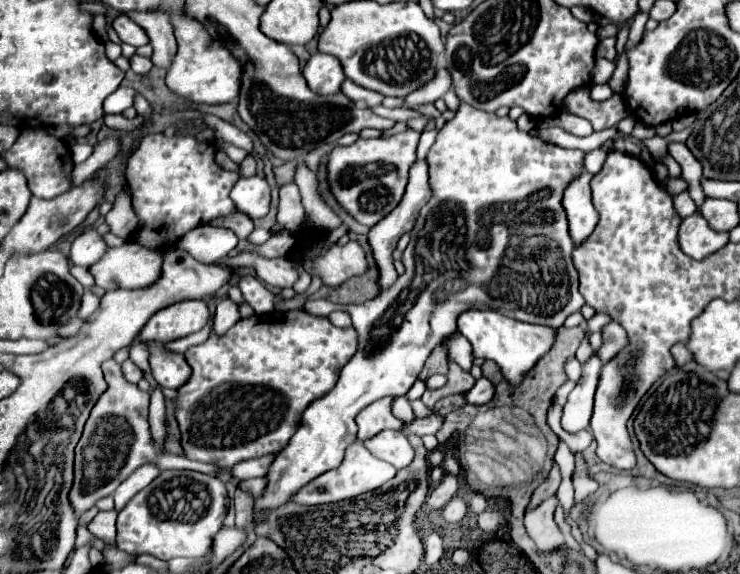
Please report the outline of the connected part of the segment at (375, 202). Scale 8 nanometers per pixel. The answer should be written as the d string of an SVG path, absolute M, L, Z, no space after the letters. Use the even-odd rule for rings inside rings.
M404 130L390 138L358 138L352 146L336 146L332 150L328 160L328 180L332 194L360 224L374 226L398 206L408 184L408 168L416 160L418 140L418 132Z

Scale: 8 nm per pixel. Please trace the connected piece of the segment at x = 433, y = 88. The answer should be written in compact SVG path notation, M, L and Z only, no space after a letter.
M438 70L438 76L434 76L434 80L426 84L426 88L420 88L418 92L412 92L412 96L406 96L406 104L412 106L412 104L436 102L448 90L450 90L450 74L446 70Z

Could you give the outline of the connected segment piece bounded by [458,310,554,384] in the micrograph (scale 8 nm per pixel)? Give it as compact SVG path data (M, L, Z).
M466 310L458 316L458 332L468 338L468 342L474 348L476 358L494 360L500 368L506 380L510 384L520 384L522 376L538 362L542 354L550 350L554 344L554 330L546 326L536 326L528 322L518 322L514 318L502 316L494 310Z

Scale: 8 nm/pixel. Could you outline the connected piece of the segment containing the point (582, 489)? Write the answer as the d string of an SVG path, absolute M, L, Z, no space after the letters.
M576 452L574 458L576 458L576 470L572 474L572 484L576 490L576 502L582 504L598 490L598 482L594 482L594 478L588 474L588 464L582 452Z

